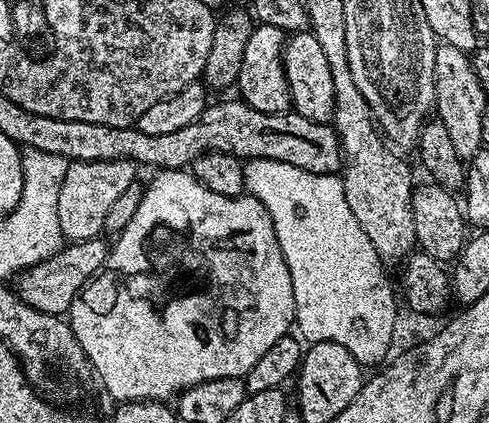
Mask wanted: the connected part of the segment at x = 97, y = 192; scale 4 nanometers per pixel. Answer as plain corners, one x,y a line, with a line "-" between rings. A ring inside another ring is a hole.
70,160
63,187
59,193
59,219
61,229
70,242
91,240
102,232
107,211
123,191
134,188
137,165
132,160
80,161

